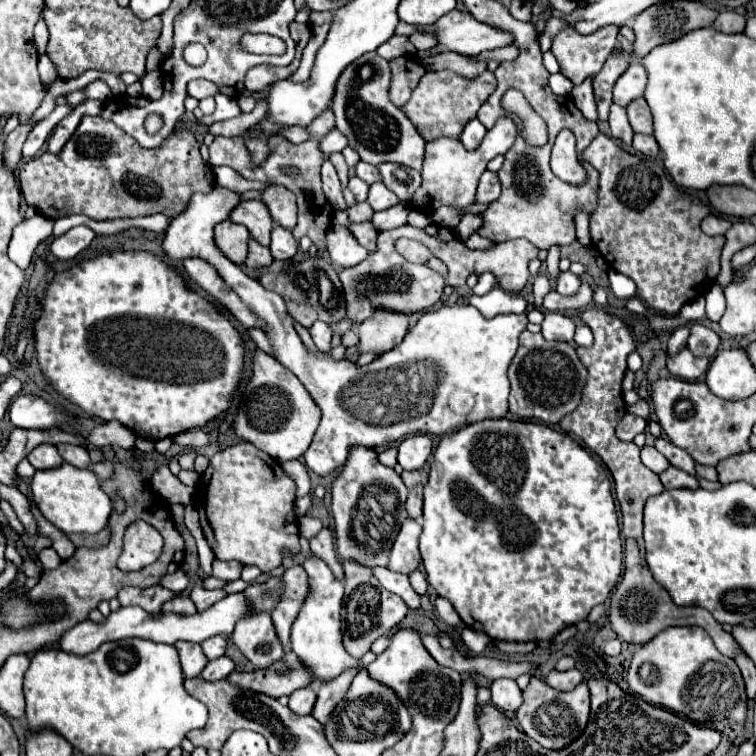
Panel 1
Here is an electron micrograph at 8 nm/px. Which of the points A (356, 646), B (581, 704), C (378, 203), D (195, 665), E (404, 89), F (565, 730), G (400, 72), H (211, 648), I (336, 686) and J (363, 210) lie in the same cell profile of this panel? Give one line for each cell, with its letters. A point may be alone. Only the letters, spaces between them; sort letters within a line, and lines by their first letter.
A
B F
C
D
E G
H
I
J

